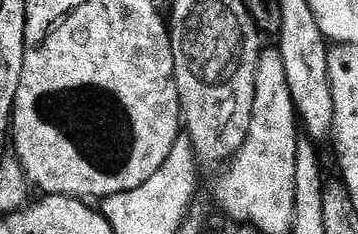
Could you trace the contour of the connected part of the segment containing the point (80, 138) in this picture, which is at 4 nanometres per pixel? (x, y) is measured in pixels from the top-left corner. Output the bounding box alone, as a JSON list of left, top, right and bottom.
[39,82,138,174]

